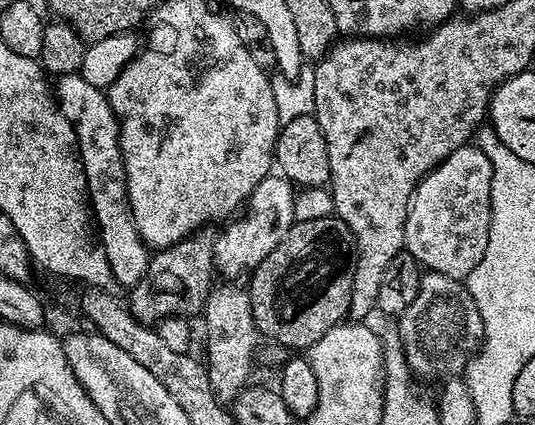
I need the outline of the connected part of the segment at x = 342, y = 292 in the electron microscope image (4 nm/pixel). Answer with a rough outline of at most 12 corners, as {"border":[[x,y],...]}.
{"border":[[297,220],[247,281],[257,333],[307,350],[348,316],[356,239]]}

